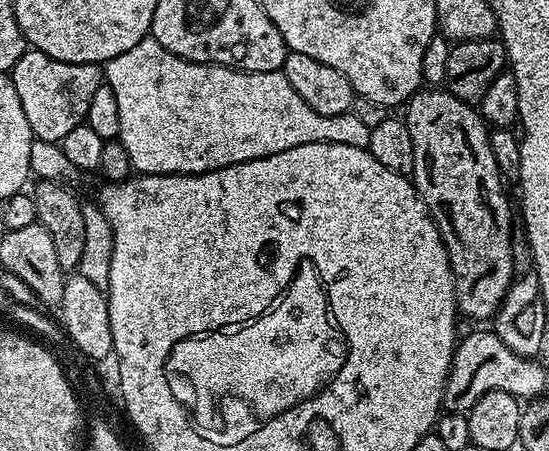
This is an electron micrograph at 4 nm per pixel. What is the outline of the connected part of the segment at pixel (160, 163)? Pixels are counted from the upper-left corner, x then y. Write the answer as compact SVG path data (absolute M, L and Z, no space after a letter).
M146 38L135 42L131 50L123 50L115 58L104 61L103 80L115 92L119 106L119 141L130 156L132 171L137 174L194 176L308 144L369 147L370 128L353 110L334 116L311 110L311 106L295 94L281 70L240 72L238 68L225 68L221 64L195 64L171 54L159 41Z

